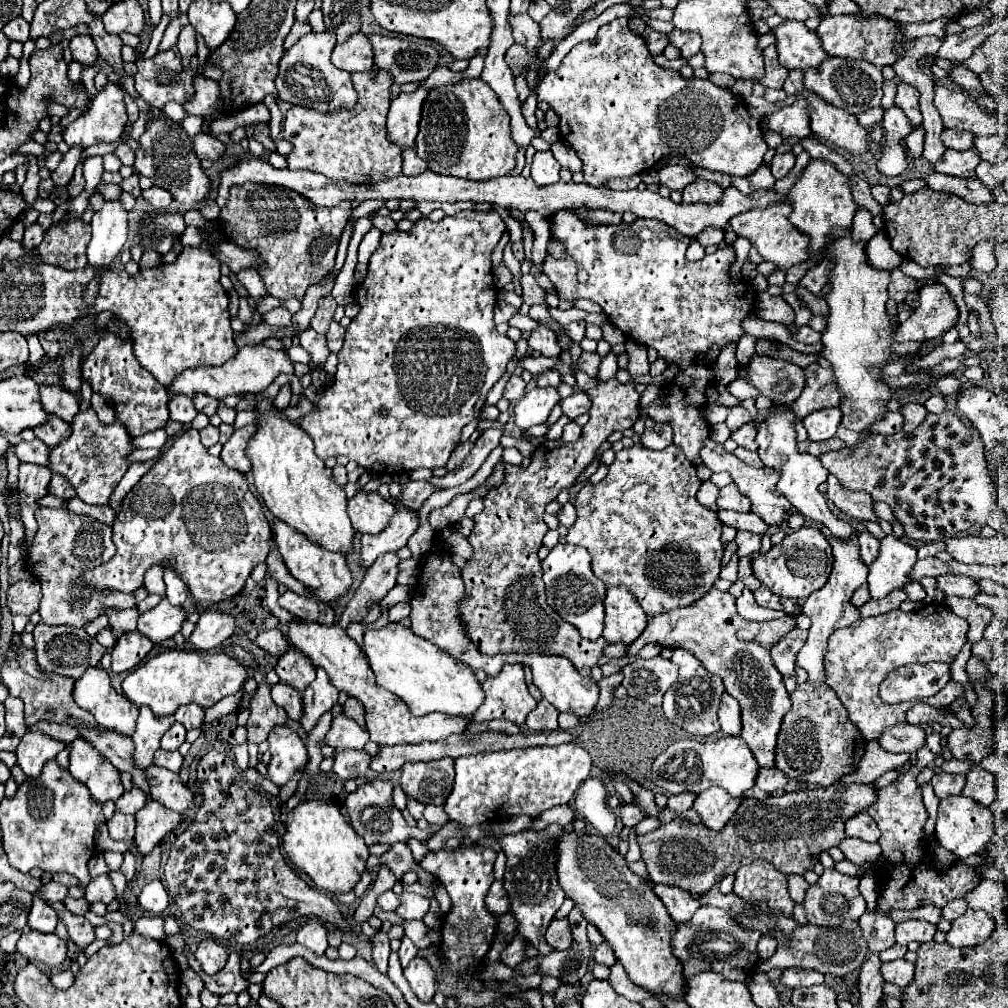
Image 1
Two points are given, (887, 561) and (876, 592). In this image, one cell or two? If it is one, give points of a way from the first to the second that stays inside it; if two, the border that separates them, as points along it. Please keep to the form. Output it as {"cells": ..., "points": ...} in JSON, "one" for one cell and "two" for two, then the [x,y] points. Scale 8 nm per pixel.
{"cells":"one","points":[[885,576]]}

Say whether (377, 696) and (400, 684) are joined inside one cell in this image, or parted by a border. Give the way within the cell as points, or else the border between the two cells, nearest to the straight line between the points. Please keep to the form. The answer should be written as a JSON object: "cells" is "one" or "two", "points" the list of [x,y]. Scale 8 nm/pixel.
{"cells":"two","points":[[363,650],[366,662],[369,662],[370,670],[374,673],[377,685],[405,701],[413,715],[423,716],[439,712],[445,715],[471,718]]}

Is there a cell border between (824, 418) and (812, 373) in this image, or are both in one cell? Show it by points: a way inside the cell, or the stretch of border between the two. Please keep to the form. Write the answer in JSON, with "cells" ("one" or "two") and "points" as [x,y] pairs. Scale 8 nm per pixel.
{"cells":"two","points":[[802,420],[813,411],[839,406]]}

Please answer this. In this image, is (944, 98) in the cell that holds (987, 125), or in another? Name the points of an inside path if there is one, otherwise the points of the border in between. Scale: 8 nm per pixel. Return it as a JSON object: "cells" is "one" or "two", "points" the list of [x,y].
{"cells":"one","points":[[966,113]]}

